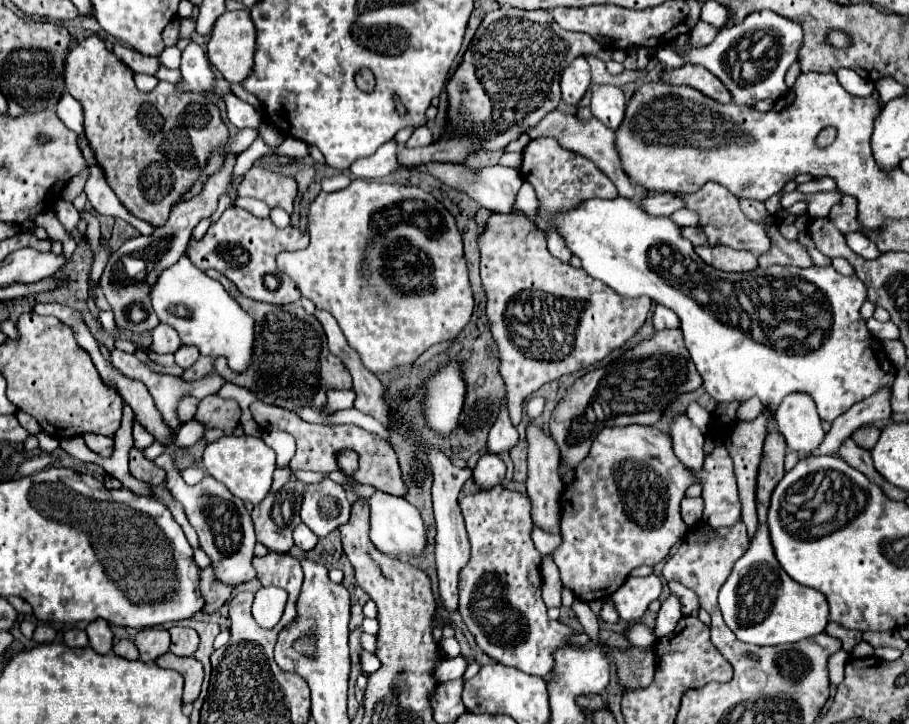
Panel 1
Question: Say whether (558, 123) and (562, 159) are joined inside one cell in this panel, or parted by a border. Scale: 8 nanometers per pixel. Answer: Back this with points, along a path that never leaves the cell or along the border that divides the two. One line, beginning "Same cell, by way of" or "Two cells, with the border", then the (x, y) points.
Two cells, with the border (531, 139), (535, 140), (542, 136), (555, 138), (562, 148), (582, 155), (584, 158), (592, 161), (614, 183), (619, 195)

